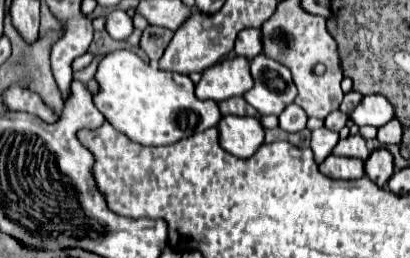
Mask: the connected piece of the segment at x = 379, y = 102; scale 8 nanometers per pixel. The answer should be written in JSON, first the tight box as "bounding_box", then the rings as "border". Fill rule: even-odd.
{"bounding_box":[349,94,393,128],"border":[[[369,94],[369,96],[363,96],[363,100],[355,106],[355,110],[349,116],[357,126],[369,124],[379,128],[393,118],[393,106],[385,96]]]}

